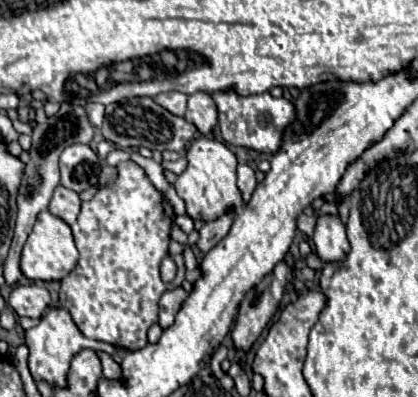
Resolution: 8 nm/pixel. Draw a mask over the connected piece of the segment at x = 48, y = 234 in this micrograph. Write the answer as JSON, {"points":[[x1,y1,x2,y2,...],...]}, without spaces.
{"points":[[43,211,37,217,33,231,29,233,29,239,23,247,23,255,21,255,23,275,31,281,55,281,55,279,59,281,77,265,77,259,79,259,79,251,73,241,71,227,65,221,61,221,57,215]]}

